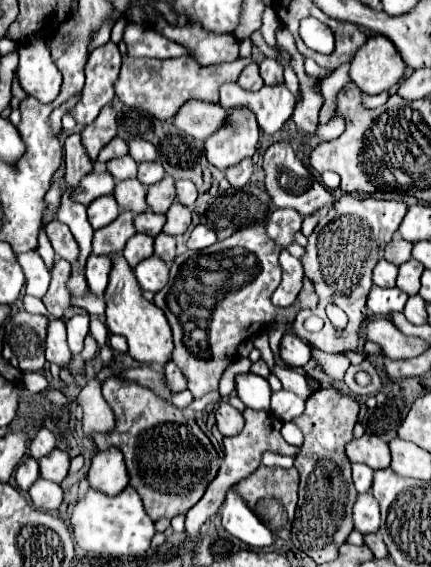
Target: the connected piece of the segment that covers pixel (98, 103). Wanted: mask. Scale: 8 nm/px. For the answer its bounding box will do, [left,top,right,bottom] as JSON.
[68,42,120,126]

